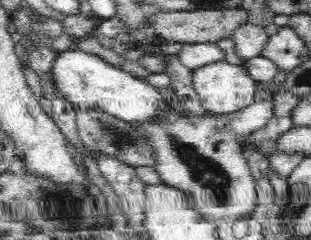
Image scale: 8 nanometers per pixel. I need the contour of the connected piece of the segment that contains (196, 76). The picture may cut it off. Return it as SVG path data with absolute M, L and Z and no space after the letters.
M224 59L191 70L191 86L207 112L225 114L240 111L253 104L256 81L242 66L227 63Z

